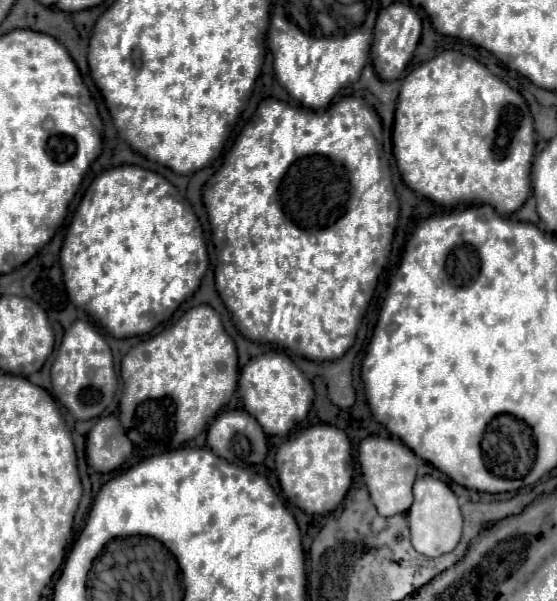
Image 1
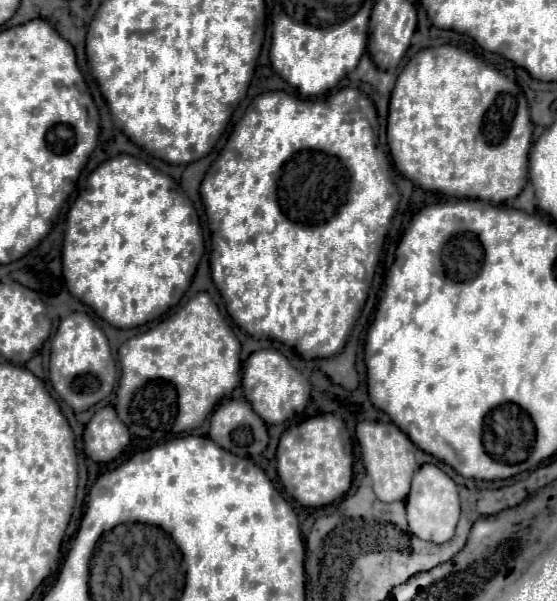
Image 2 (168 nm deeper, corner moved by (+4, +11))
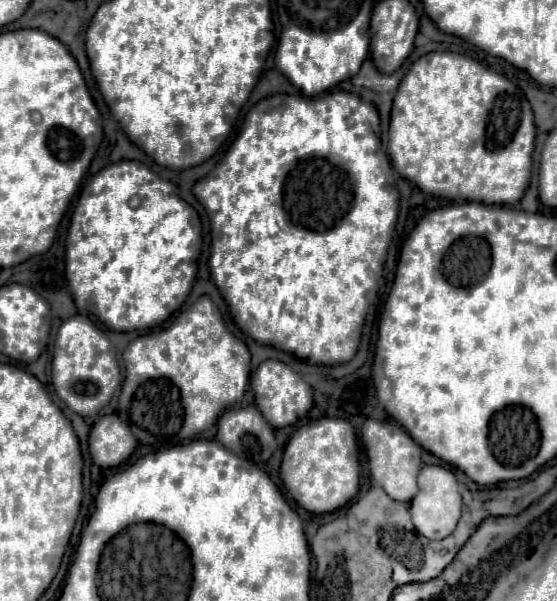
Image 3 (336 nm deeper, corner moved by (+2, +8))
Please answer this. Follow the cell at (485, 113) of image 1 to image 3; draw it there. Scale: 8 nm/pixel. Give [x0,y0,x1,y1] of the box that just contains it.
[388,51,536,205]

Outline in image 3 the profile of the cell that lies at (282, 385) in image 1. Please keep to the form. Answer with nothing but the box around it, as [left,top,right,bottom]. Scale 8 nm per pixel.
[250,359,312,429]

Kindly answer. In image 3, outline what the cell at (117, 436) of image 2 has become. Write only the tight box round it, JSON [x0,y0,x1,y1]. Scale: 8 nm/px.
[88,415,136,469]

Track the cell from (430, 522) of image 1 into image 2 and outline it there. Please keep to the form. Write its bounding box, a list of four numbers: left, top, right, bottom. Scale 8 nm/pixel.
[406,464,460,542]

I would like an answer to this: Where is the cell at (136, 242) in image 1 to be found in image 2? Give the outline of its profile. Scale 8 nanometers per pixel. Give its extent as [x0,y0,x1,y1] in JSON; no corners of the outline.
[62,154,204,328]

